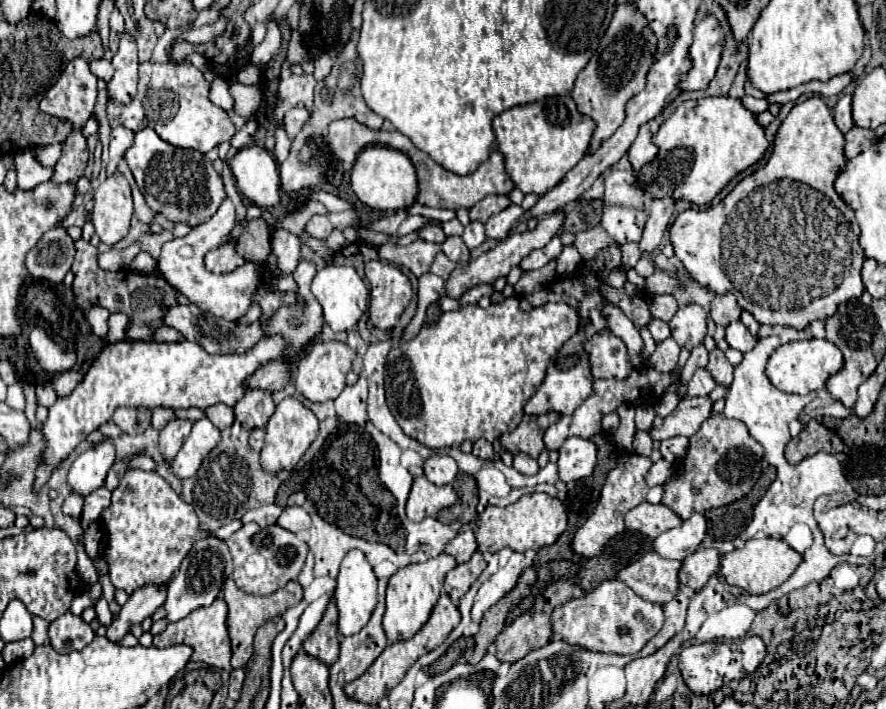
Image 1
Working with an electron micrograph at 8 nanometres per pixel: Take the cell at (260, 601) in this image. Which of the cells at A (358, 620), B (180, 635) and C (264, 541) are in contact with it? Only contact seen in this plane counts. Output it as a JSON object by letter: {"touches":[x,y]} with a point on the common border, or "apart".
{"A":"apart","B":{"touches":[227,630]},"C":{"touches":[251,592]}}

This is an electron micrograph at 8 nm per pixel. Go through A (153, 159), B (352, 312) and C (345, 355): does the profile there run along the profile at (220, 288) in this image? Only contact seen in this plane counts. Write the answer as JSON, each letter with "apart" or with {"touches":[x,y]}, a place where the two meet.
{"A":{"touches":[213,213]},"B":"apart","C":"apart"}

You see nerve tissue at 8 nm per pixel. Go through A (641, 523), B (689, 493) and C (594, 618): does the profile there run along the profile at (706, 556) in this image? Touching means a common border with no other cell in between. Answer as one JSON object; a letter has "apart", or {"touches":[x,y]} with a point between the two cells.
{"A":"apart","B":"apart","C":"apart"}

